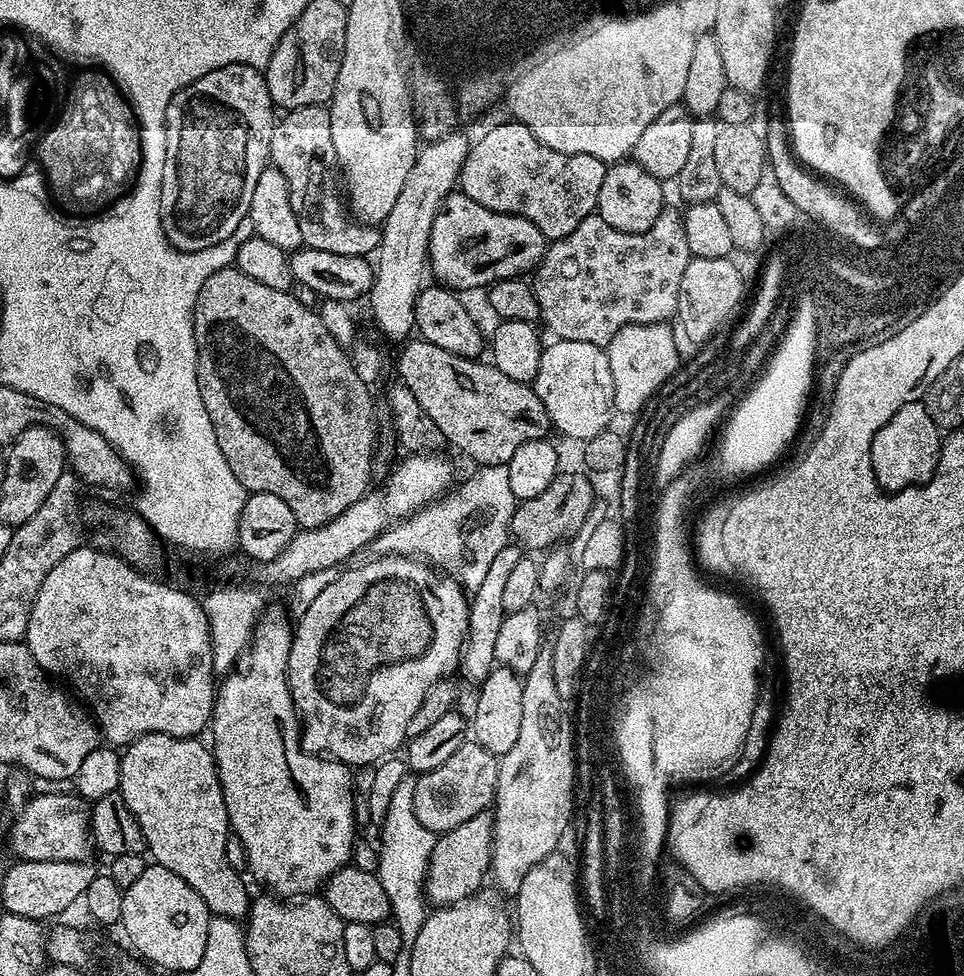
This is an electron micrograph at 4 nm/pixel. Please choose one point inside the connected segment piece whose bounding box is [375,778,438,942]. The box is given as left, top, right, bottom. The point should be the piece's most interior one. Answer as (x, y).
(405, 849)

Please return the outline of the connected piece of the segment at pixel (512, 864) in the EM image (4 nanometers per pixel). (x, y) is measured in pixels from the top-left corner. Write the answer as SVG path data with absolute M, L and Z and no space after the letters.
M541 647L533 669L523 673L522 727L518 729L518 742L505 756L499 757L500 769L496 783L496 799L492 817L492 862L490 880L502 891L515 894L522 880L538 862L553 855L572 820L572 806L576 801L576 749L574 747L574 720L568 717L566 701L554 686L554 662L551 647Z

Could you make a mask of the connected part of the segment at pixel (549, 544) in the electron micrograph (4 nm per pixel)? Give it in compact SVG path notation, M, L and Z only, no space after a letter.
M567 470L561 471L554 478L554 482L550 482L550 486L546 486L546 490L538 494L538 498L519 501L516 505L516 513L512 516L510 529L515 543L525 549L544 548L543 550L548 550L564 542L560 540L566 539L567 541L575 537L588 516L594 512L594 497L592 498L594 487L591 479L587 475L584 476L575 476Z

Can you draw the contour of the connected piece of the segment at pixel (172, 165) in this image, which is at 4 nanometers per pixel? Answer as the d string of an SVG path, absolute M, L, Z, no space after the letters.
M227 64L221 68L210 70L202 74L194 82L190 82L182 90L170 98L170 104L166 106L166 166L162 166L162 202L160 213L164 219L164 233L170 243L179 252L193 252L194 250L206 250L206 246L218 246L226 238L238 230L238 222L247 220L250 210L250 198L254 198L254 186L258 186L258 178L262 170L269 167L272 151L270 150L270 138L274 127L274 105L270 98L270 90L264 81L264 73L259 68L251 68L245 64Z

